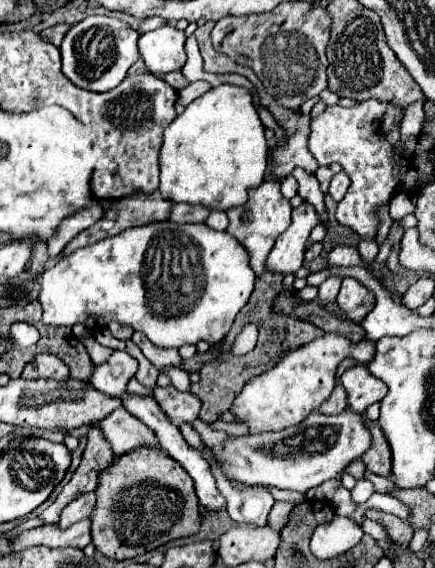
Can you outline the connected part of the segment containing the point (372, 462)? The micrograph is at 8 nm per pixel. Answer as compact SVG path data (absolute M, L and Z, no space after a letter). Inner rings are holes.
M368 421L368 431L372 431L372 447L360 455L360 461L366 465L368 471L390 477L392 475L392 457L388 441L384 439L384 433L380 431L380 425L374 421Z

